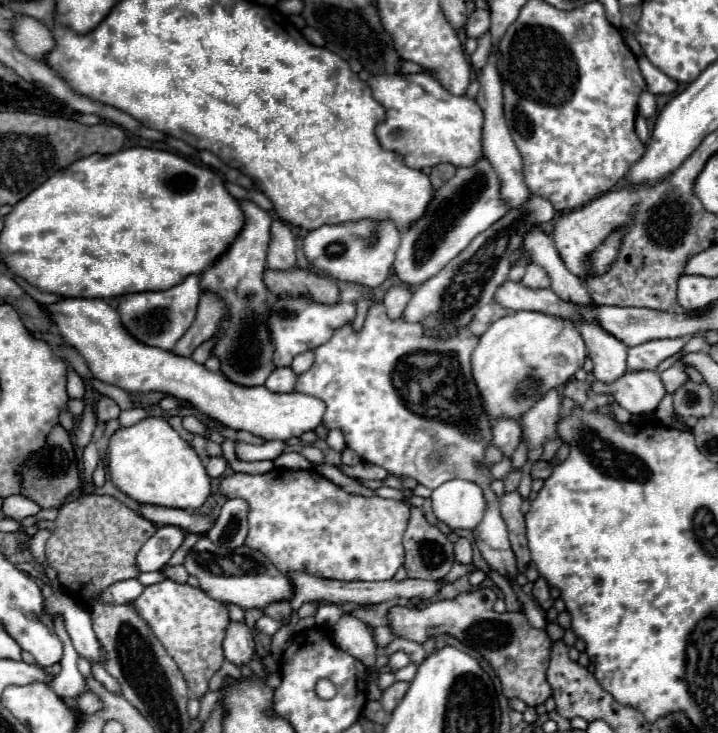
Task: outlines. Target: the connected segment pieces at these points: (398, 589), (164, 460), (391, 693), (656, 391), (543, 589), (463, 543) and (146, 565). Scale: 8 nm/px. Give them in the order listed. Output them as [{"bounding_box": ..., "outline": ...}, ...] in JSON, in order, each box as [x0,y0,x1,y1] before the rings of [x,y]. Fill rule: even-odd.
[{"bounding_box":[288,572,442,612],"outline":[[[292,572],[288,574],[288,578],[294,584],[294,596],[290,600],[294,612],[300,610],[302,602],[310,602],[310,600],[324,600],[330,604],[376,604],[376,602],[384,602],[384,600],[394,600],[394,598],[420,598],[420,600],[428,600],[432,598],[442,582],[430,582],[430,580],[404,580],[404,582],[396,582],[396,580],[386,580],[386,582],[340,582],[340,580],[324,580],[324,578],[316,578],[316,576],[308,576],[302,572]]]},{"bounding_box":[108,418,212,510],"outline":[[[144,418],[130,428],[118,428],[108,444],[108,470],[112,482],[140,504],[196,510],[212,492],[210,476],[196,450],[162,418]]]},{"bounding_box":[382,682,410,714],"outline":[[[396,682],[382,694],[382,708],[386,714],[392,714],[394,706],[398,706],[398,702],[406,696],[408,688],[410,688],[408,682]]]},{"bounding_box":[594,370,666,416],"outline":[[[642,370],[634,374],[626,372],[622,378],[618,378],[610,386],[594,382],[594,392],[614,396],[614,400],[632,416],[654,412],[660,400],[666,396],[660,374],[650,370]]]},{"bounding_box":[532,578,550,606],"outline":[[[538,578],[538,580],[534,582],[532,594],[534,594],[534,598],[536,598],[536,602],[538,602],[540,606],[550,600],[550,588],[548,588],[548,584],[546,584],[544,578]]]},{"bounding_box":[454,538,472,564],"outline":[[[460,538],[454,544],[454,558],[458,564],[470,564],[472,562],[472,544],[466,538]]]},{"bounding_box":[136,526,184,572],"outline":[[[162,526],[158,532],[140,548],[136,556],[138,572],[156,572],[166,566],[172,554],[184,540],[184,532],[178,526]]]}]

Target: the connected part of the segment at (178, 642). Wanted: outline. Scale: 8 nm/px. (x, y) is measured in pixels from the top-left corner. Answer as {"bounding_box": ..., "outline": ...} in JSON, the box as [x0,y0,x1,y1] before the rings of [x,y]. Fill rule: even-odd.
{"bounding_box":[132,578,230,698],"outline":[[[168,578],[144,588],[144,592],[132,604],[140,618],[150,626],[154,636],[162,642],[164,650],[178,664],[190,692],[202,698],[208,692],[208,680],[224,664],[222,638],[226,638],[226,626],[230,624],[228,606],[212,600],[200,588],[194,588],[190,584],[178,584]]]}

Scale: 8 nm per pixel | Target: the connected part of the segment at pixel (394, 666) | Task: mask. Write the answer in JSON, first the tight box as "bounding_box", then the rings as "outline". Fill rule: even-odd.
{"bounding_box":[388,652,410,672],"outline":[[[394,652],[394,654],[390,656],[390,660],[388,660],[388,666],[390,666],[392,672],[396,672],[396,670],[408,666],[408,664],[410,664],[410,658],[408,658],[404,652]]]}

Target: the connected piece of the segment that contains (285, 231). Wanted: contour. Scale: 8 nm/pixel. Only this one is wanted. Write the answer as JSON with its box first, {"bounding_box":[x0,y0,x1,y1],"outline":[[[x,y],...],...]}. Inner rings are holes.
{"bounding_box":[266,220,296,270],"outline":[[[282,220],[272,222],[272,240],[268,248],[266,266],[270,270],[292,270],[296,266],[296,242],[288,224]]]}

